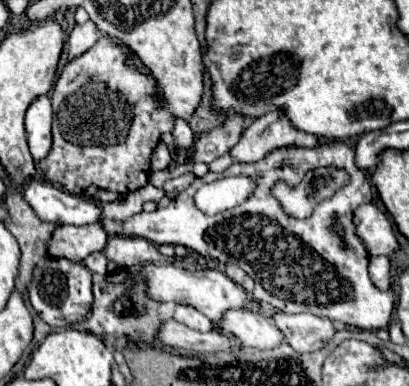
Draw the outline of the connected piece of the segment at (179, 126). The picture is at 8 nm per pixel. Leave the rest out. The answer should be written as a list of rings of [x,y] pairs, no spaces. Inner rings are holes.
[[[176,118],[176,128],[174,128],[172,136],[174,136],[174,142],[172,142],[170,150],[174,150],[174,152],[188,152],[190,144],[194,144],[194,134],[184,120]]]

